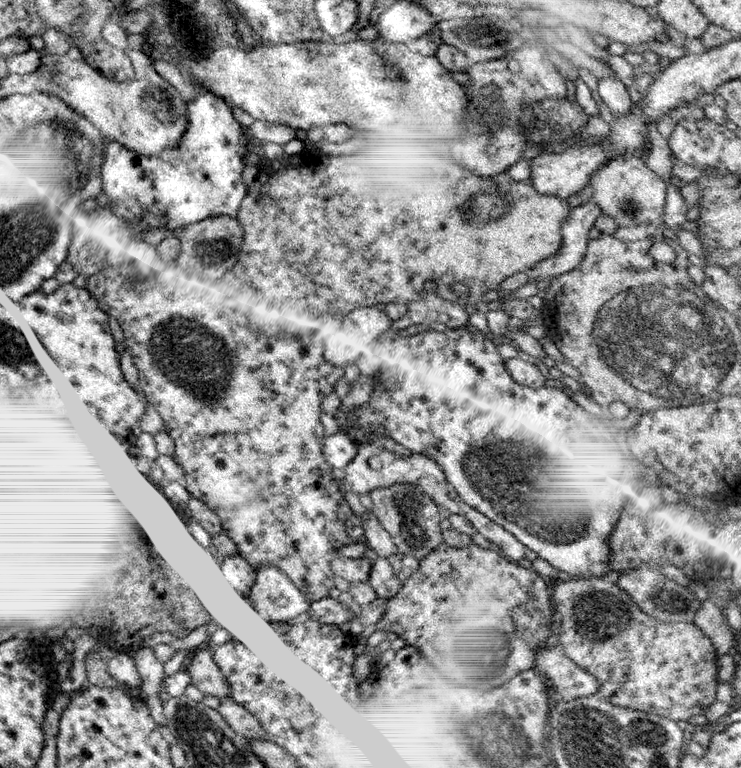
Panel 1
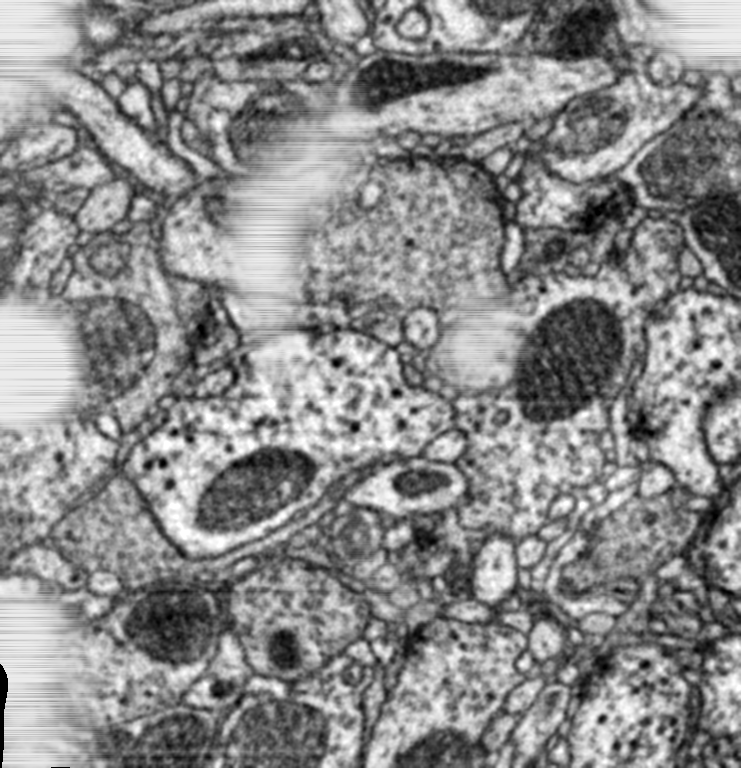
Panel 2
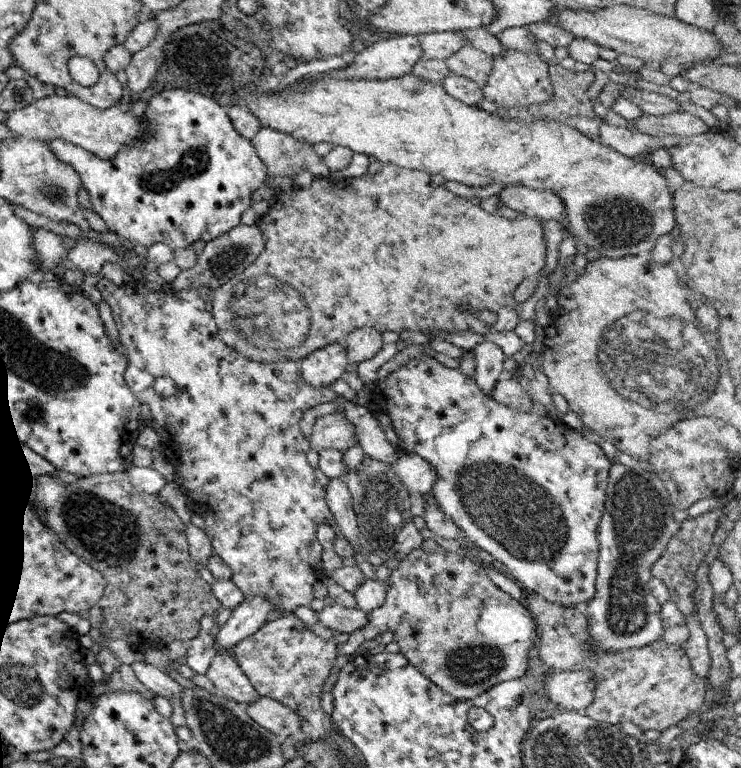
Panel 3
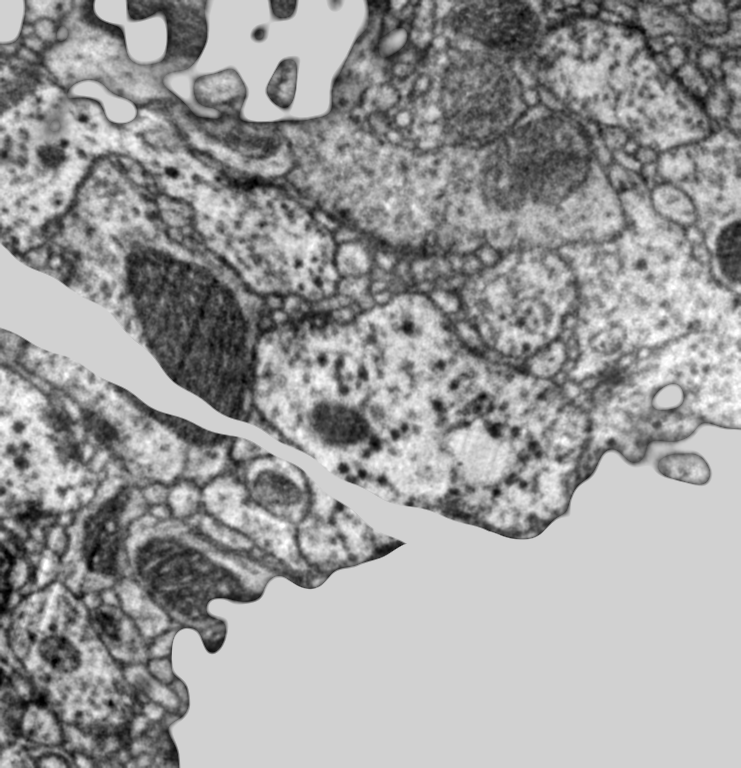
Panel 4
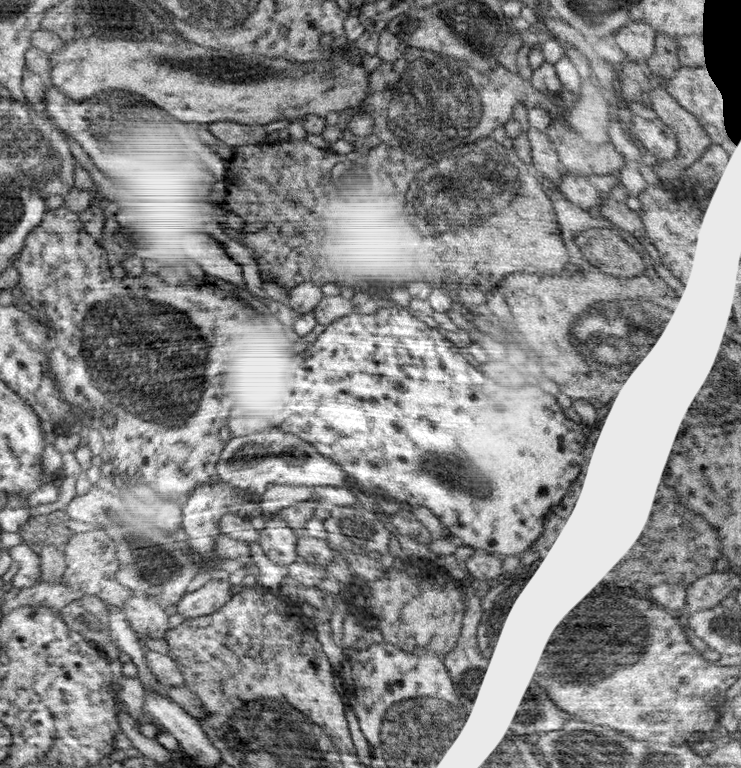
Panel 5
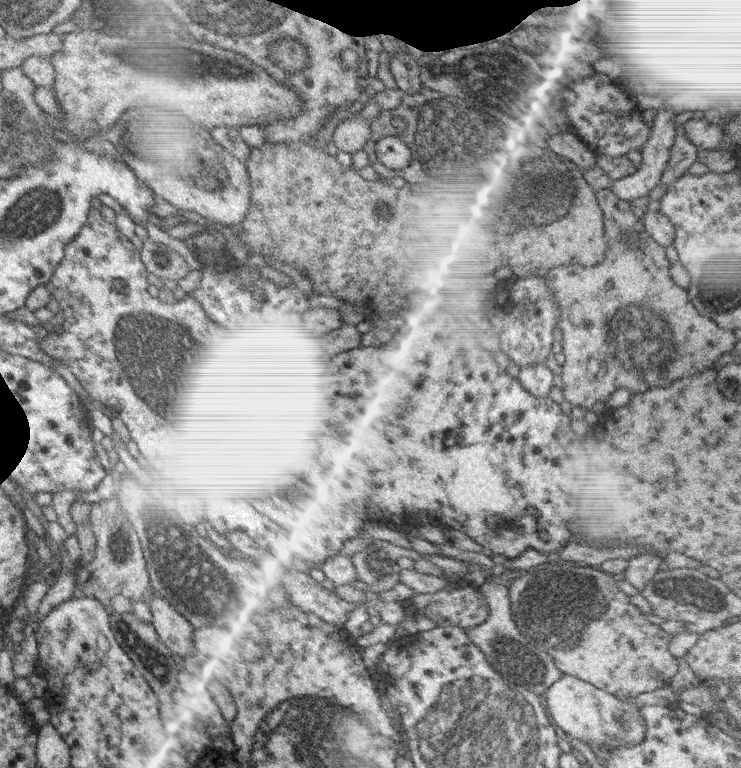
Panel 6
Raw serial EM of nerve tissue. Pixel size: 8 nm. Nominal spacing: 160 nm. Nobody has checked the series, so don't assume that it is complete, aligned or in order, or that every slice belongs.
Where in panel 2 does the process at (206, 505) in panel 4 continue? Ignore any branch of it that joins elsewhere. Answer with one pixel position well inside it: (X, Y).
(495, 573)

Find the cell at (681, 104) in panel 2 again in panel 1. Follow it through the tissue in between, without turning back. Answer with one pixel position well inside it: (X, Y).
(147, 115)

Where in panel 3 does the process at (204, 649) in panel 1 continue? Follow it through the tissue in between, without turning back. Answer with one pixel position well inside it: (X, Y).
(222, 671)

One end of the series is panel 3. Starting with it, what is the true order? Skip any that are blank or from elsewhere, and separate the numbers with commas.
3, 1, 2, 5, 6, 4

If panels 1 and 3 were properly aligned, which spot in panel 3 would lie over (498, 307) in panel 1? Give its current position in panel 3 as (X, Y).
(495, 322)

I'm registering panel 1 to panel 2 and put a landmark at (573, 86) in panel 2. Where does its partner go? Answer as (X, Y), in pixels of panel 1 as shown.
(178, 64)

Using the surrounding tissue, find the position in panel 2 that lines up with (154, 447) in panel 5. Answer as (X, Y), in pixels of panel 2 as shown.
(558, 447)

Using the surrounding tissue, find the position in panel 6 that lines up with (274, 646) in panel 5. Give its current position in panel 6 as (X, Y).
(308, 654)

